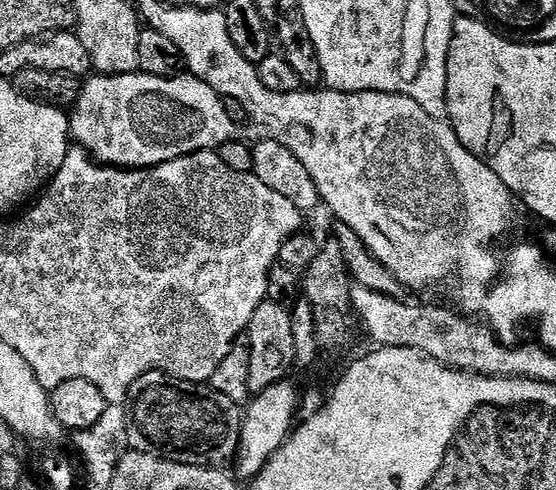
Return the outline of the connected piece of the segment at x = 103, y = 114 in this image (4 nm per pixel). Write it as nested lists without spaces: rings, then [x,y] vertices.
[[[136,70],[120,76],[95,74],[92,77],[92,80],[82,81],[74,97],[75,113],[70,113],[69,116],[69,136],[100,166],[124,170],[156,168],[158,164],[182,156],[192,156],[194,152],[222,149],[222,144],[229,143],[239,132],[238,126],[227,113],[228,105],[223,97],[213,91],[205,81],[198,80],[193,75],[174,74],[157,77]]]

